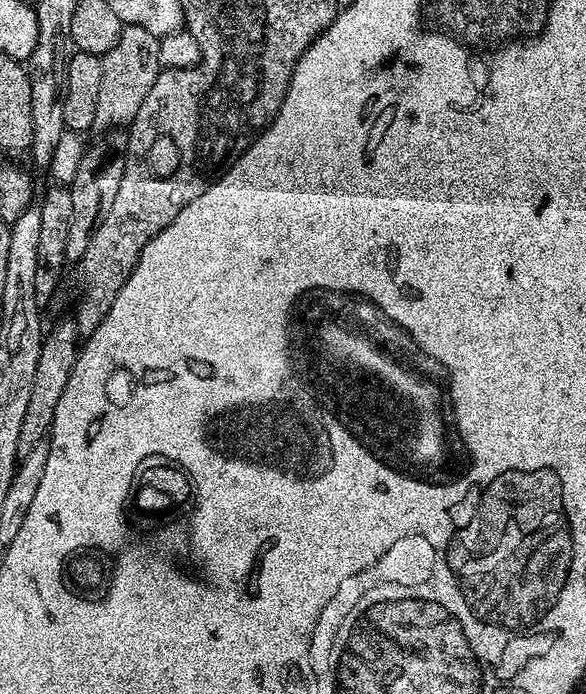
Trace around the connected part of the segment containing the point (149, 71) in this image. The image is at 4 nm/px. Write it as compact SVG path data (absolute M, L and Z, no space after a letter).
M149 37L145 44L135 44L122 38L101 57L101 86L97 95L97 109L94 110L93 131L104 134L129 125L141 108L142 102L157 81L162 69L158 58L159 39Z

